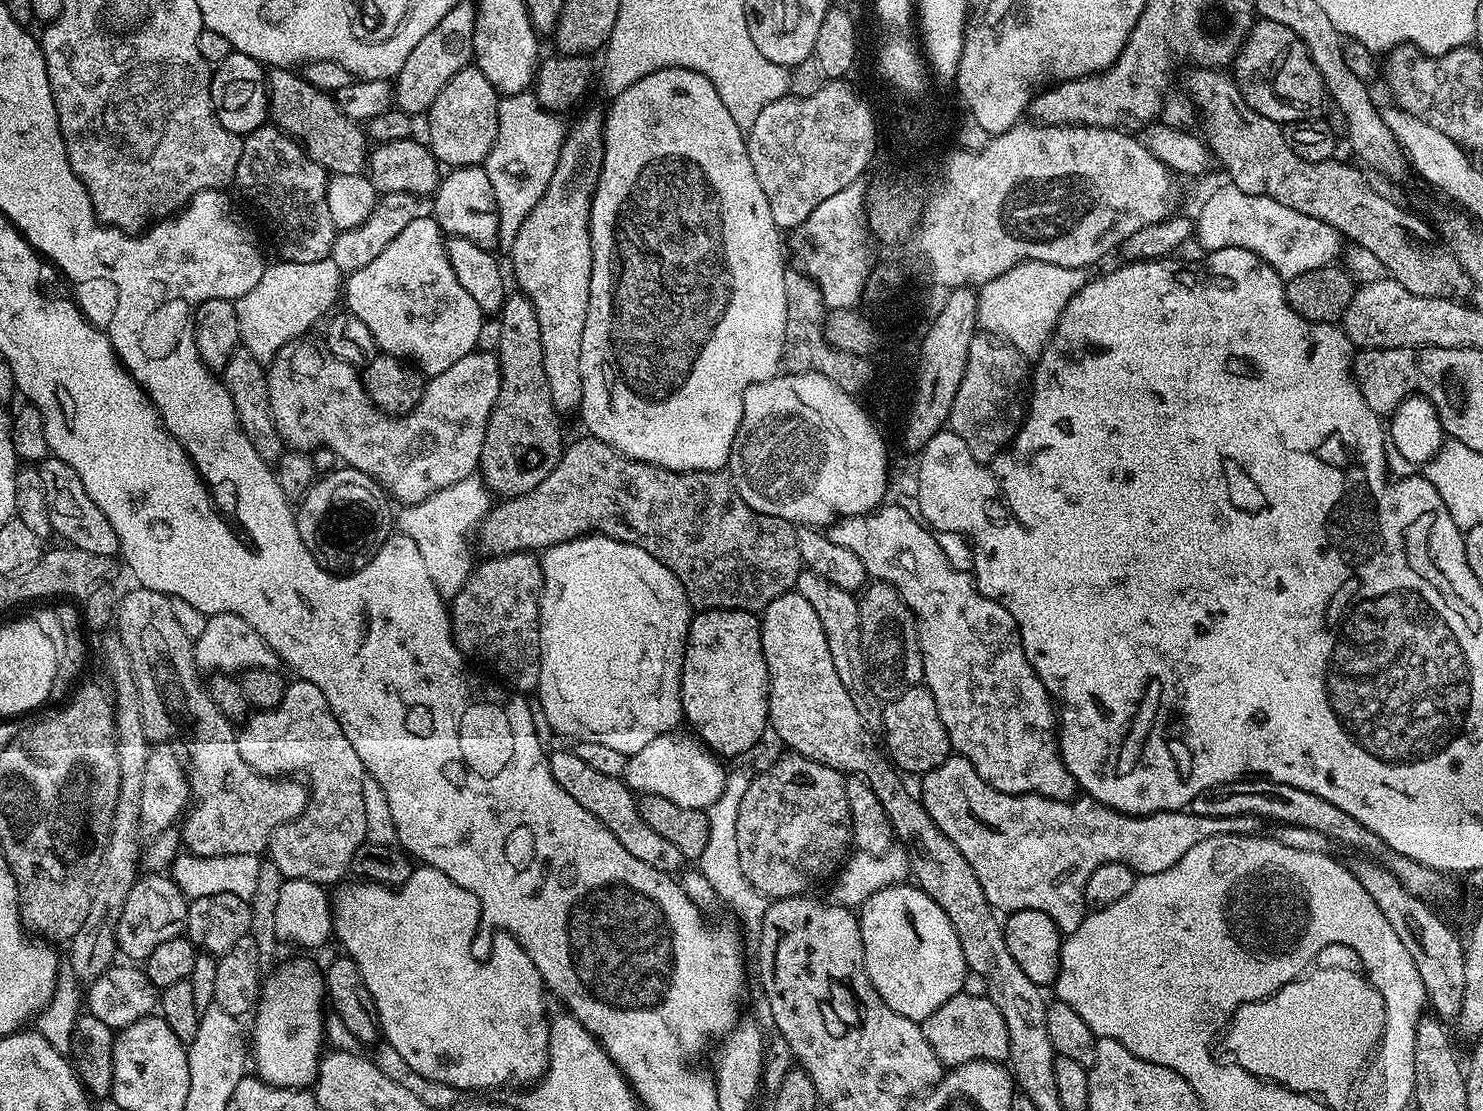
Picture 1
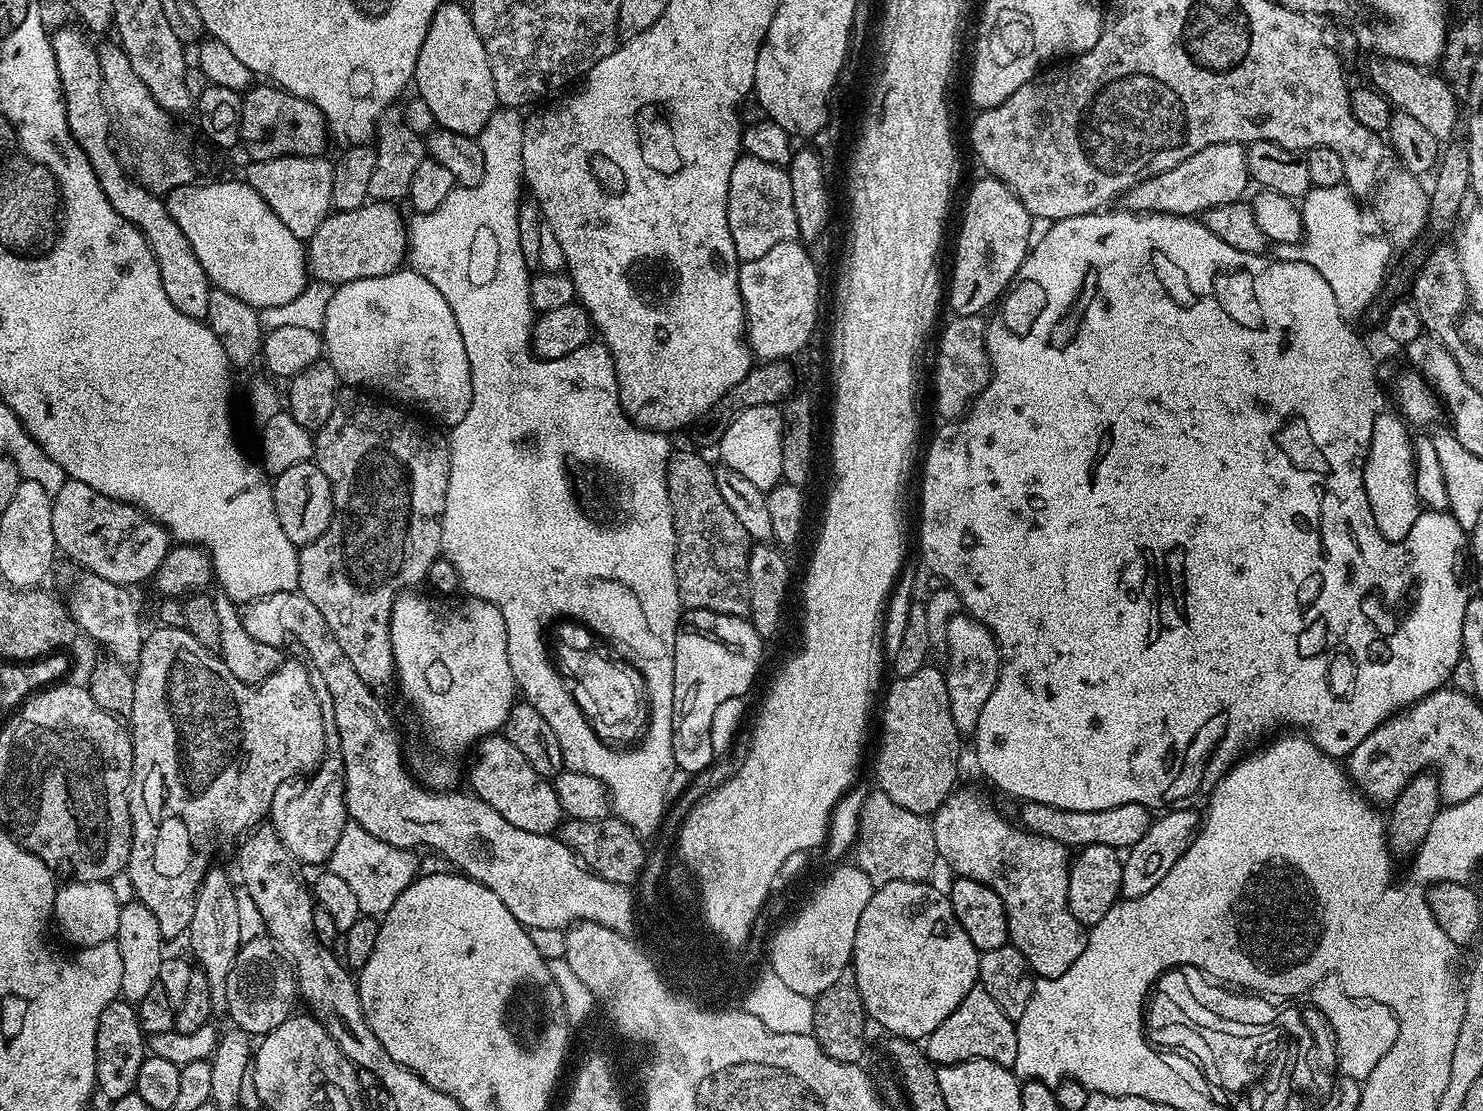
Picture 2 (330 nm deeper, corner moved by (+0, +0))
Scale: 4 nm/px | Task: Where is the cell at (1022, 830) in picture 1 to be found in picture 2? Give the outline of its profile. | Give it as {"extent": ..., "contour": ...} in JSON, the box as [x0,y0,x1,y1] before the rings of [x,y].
{"extent":[932,791,1088,980],"contour":[[[953,791],[952,795],[944,799],[944,805],[934,813],[932,829],[939,859],[947,862],[957,877],[968,876],[982,882],[990,886],[998,898],[1002,898],[1008,919],[1010,943],[1022,950],[1026,962],[1030,962],[1037,977],[1049,980],[1066,974],[1066,970],[1078,962],[1078,954],[1082,954],[1088,944],[1085,925],[1074,918],[1068,905],[1069,849],[1057,840],[1033,834],[1020,826],[1015,828],[1010,821],[1003,820],[990,805],[983,804],[974,793],[960,791]]]}

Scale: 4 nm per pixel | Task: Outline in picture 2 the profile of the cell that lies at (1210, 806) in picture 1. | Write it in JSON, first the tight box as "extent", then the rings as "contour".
{"extent":[1023,804,1154,850],"contour":[[[1119,804],[1117,808],[1106,810],[1070,810],[1064,808],[1045,808],[1039,805],[1031,805],[1030,810],[1024,814],[1023,825],[1031,828],[1037,835],[1045,836],[1050,840],[1057,840],[1065,846],[1087,846],[1090,844],[1101,844],[1110,846],[1117,850],[1124,850],[1146,830],[1151,827],[1154,816],[1148,812],[1149,805],[1146,804]]]}

